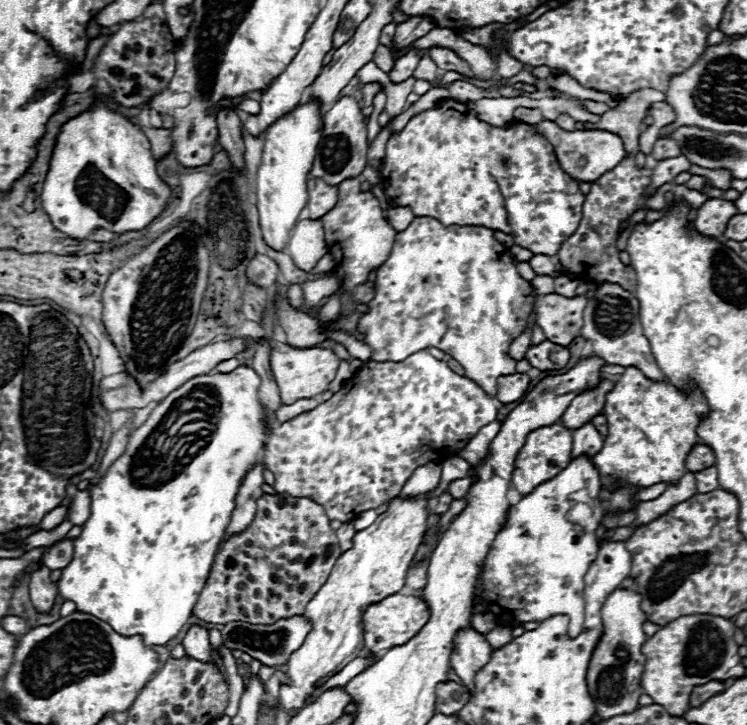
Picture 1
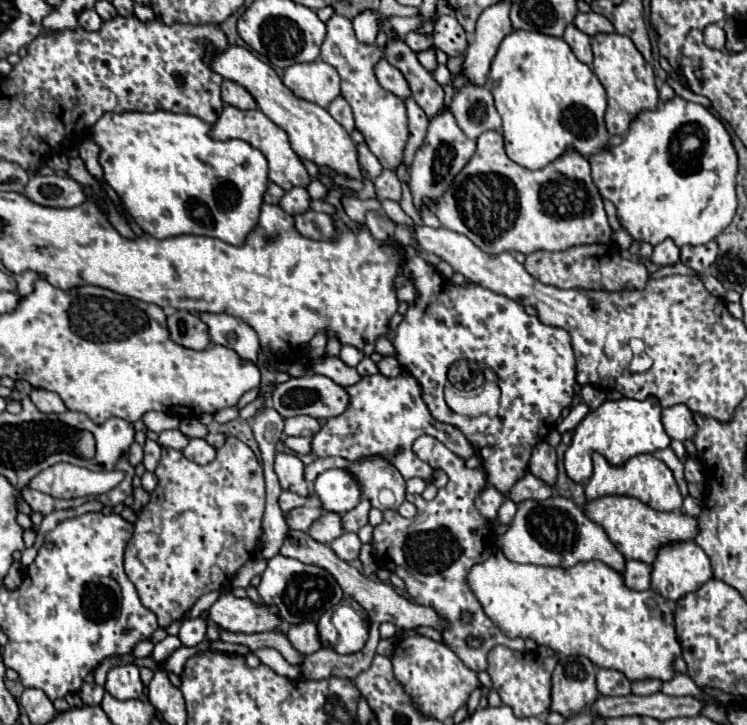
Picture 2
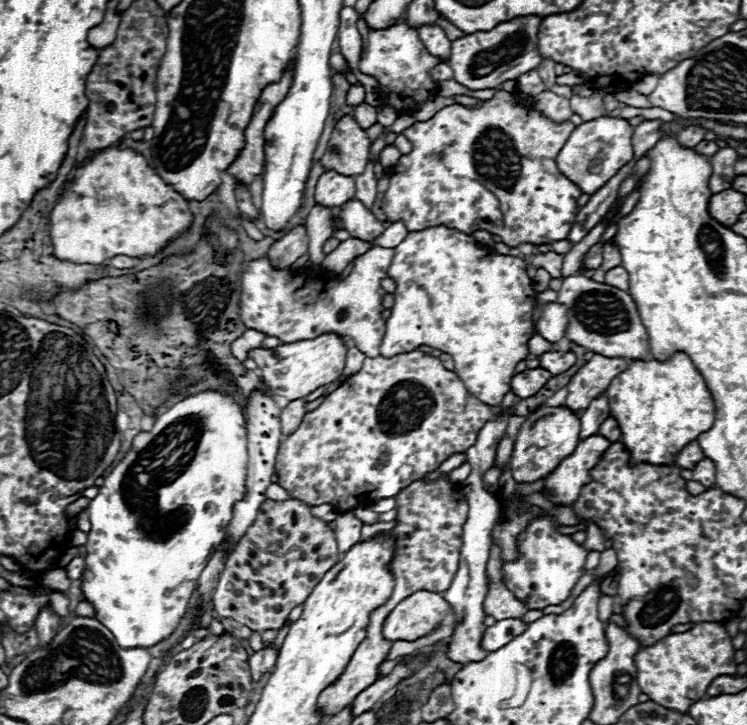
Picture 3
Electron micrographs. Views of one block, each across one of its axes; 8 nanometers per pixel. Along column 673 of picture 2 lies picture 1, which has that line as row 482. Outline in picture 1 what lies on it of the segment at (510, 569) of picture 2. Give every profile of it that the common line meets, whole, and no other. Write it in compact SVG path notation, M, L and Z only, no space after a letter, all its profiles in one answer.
M626 368L614 390L606 396L602 414L608 420L608 436L602 450L594 456L596 468L600 468L602 488L612 488L616 480L620 486L648 488L660 482L676 484L686 474L686 456L698 444L696 428L700 416L708 412L708 404L700 392L684 396L668 382L652 382L638 368Z

